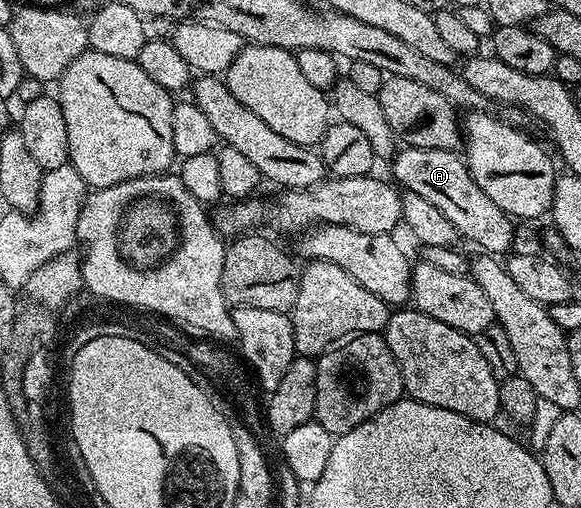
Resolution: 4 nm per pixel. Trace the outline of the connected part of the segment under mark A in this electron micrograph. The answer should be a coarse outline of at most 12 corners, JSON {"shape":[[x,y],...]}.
{"shape":[[404,145],[391,178],[497,257],[517,224],[456,151]]}

